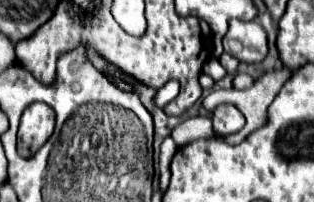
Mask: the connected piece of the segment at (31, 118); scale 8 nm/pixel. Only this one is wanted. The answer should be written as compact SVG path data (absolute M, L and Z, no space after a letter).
M31 104L21 118L17 152L21 156L35 154L43 146L43 142L47 142L47 138L53 134L53 126L55 112L47 104Z

